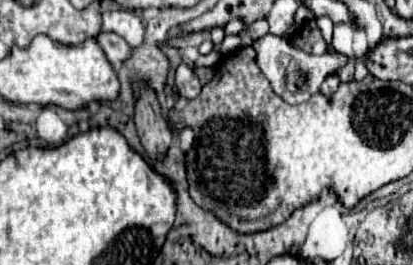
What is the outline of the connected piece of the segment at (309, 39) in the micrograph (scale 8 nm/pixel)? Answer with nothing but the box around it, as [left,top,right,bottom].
[293,20,327,54]

